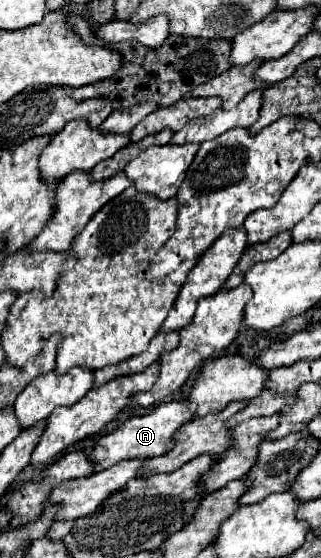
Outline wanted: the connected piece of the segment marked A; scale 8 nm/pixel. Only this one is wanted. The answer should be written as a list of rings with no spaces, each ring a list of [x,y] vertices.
[[[169,401],[155,407],[147,415],[133,415],[125,423],[121,423],[115,431],[99,437],[99,441],[93,445],[87,457],[91,457],[93,465],[101,465],[101,469],[107,469],[123,459],[149,459],[149,457],[163,455],[165,451],[171,449],[173,433],[193,417],[193,411],[195,411],[195,405],[189,401],[185,403]]]

